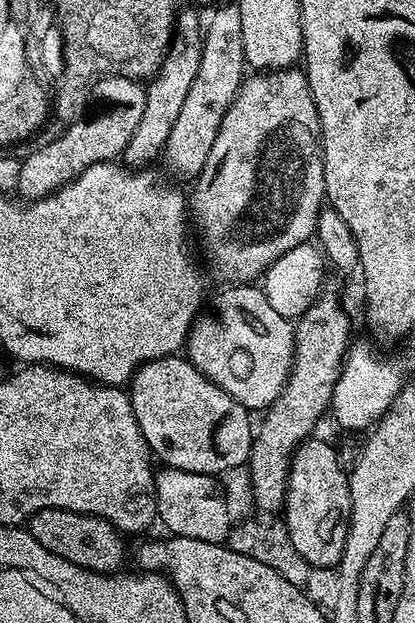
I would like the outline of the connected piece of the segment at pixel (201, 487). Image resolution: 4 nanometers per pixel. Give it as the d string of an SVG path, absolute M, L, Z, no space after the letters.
M160 467L155 473L155 511L158 521L169 530L169 534L179 537L197 538L211 543L224 543L231 532L233 521L229 516L224 492L220 481L203 473L185 472L184 469Z

